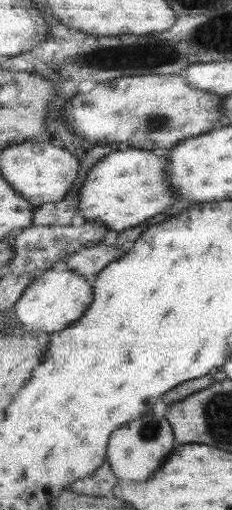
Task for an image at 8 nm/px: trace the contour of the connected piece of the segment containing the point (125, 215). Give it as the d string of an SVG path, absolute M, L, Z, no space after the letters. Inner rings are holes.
M126 147L108 154L90 169L86 183L80 188L79 214L85 222L103 224L117 233L146 223L148 218L179 200L167 177L167 164L166 156L148 150Z

